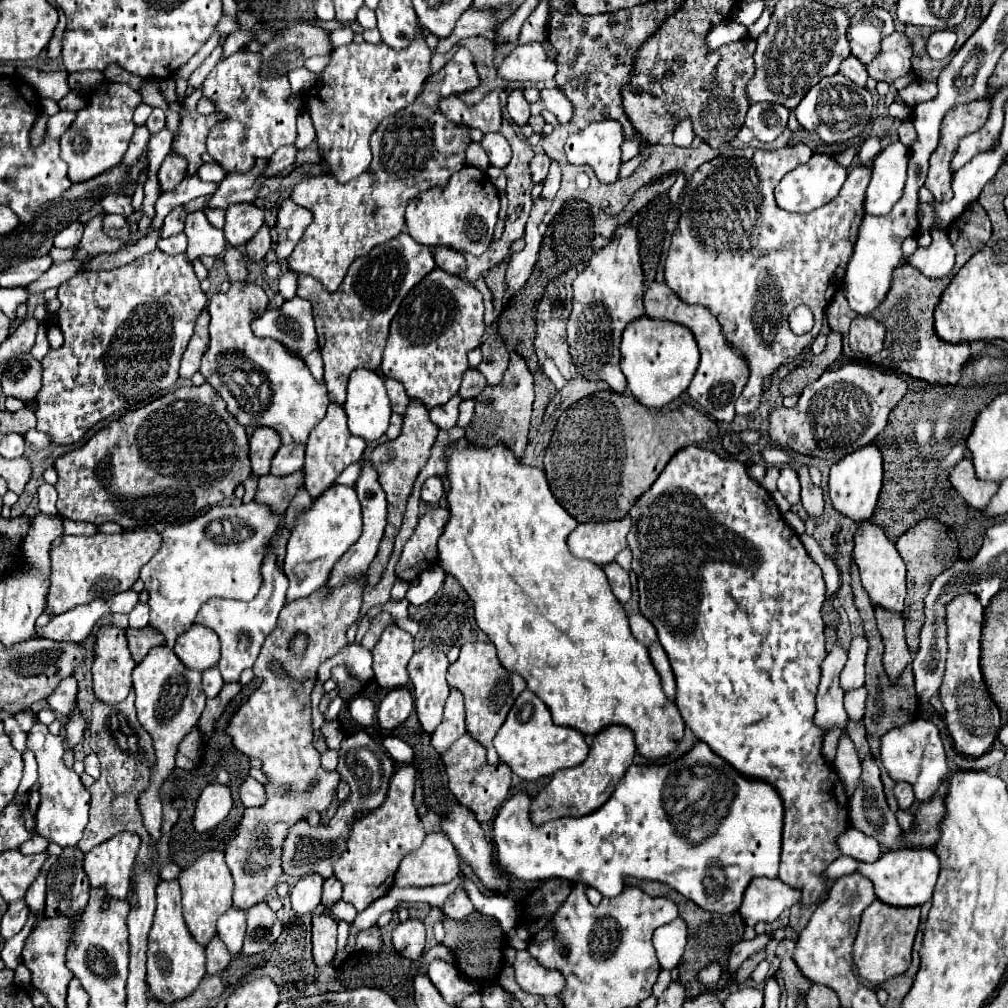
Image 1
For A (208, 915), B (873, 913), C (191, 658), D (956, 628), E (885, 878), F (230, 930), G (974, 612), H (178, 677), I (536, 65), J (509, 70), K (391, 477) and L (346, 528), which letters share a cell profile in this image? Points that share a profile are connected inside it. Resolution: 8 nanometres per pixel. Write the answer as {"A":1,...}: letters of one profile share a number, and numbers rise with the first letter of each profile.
{"A":1,"B":2,"C":3,"D":4,"E":5,"F":6,"G":4,"H":7,"I":8,"J":8,"K":9,"L":10}

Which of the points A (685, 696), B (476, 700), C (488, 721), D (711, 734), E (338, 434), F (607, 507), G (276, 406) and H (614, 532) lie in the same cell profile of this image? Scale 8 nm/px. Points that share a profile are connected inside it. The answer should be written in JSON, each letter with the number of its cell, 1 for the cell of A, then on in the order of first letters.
{"A":1,"B":2,"C":2,"D":1,"E":3,"F":4,"G":5,"H":6}

